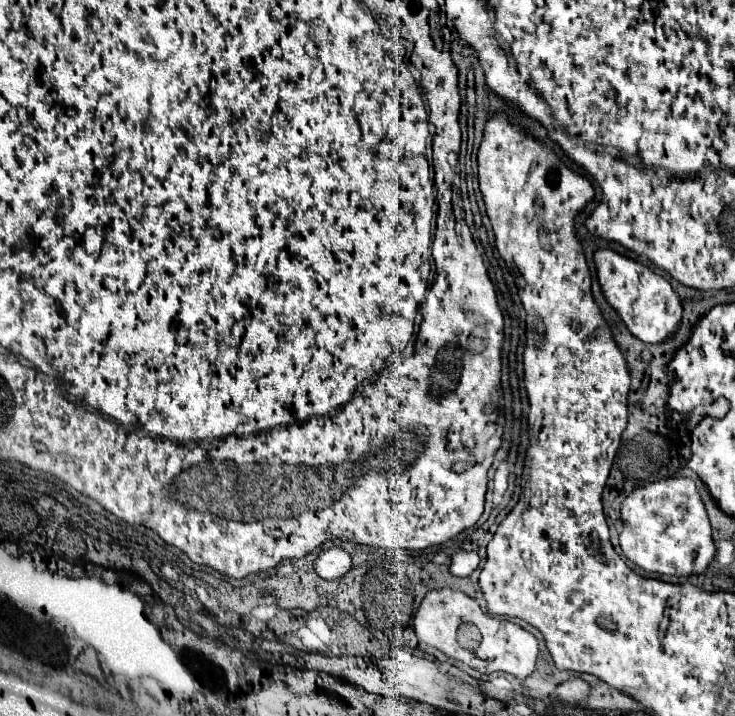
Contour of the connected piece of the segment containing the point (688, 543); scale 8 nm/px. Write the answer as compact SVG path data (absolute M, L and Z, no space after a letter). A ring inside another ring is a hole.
M667 476L665 480L657 480L651 484L643 484L635 488L621 504L621 522L623 530L619 534L619 544L623 554L647 572L669 574L669 576L691 576L701 574L709 566L715 556L715 544L711 538L711 526L697 492L697 486L691 478L685 476Z

